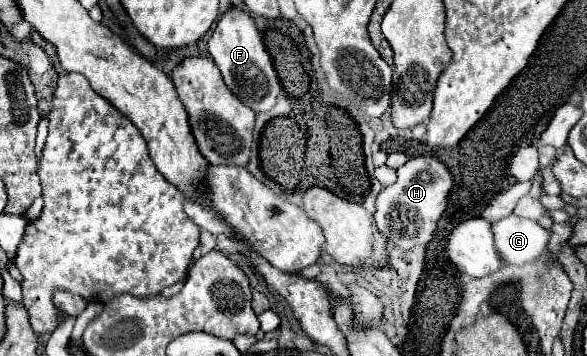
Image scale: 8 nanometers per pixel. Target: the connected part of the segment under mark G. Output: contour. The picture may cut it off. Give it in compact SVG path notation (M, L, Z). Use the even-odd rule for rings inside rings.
M515 214L493 224L495 248L505 264L527 264L533 262L547 246L551 232L543 230L537 222L519 218Z

